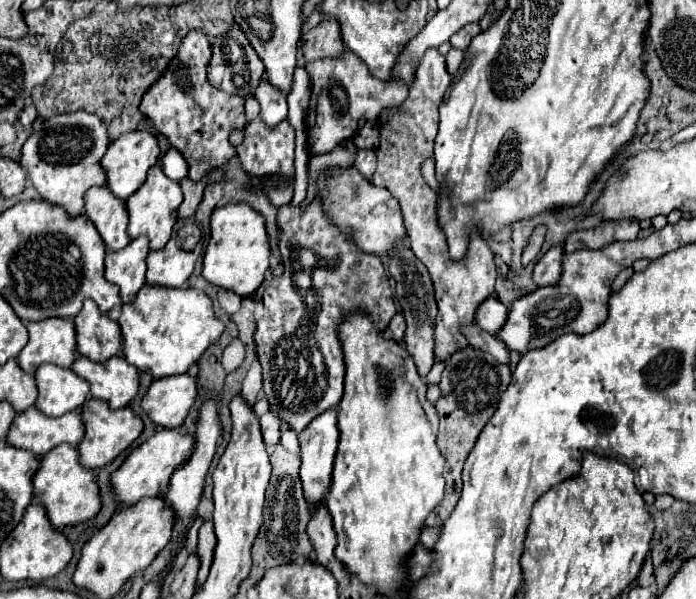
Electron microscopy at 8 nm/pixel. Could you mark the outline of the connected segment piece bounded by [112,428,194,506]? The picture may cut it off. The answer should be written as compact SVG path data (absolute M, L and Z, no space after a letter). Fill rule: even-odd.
M176 428L158 430L144 444L134 448L130 456L124 460L124 464L112 474L112 486L114 486L116 500L130 506L130 504L136 504L140 498L158 496L162 492L168 492L170 476L178 470L178 466L182 466L190 458L192 450L194 450L192 434L182 434Z

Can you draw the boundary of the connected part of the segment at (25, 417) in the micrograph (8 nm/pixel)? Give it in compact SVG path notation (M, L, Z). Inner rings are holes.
M30 406L26 412L18 414L8 432L8 442L14 448L30 450L38 456L44 456L58 444L80 444L86 434L82 412L74 410L58 418L42 414L36 406Z

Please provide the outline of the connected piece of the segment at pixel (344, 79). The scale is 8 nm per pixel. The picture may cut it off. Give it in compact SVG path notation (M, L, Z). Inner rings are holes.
M354 56L354 60L324 58L308 62L306 72L310 74L312 82L310 110L306 116L308 148L312 156L332 152L338 144L354 136L360 118L376 120L384 108L394 108L396 104L402 104L402 100L406 100L408 96L408 84L404 84L402 80L394 80L394 84L388 84L374 78L358 56Z

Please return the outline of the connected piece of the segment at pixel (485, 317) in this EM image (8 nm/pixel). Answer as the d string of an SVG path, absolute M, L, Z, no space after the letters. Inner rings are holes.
M488 296L476 310L476 322L480 324L482 330L490 332L490 334L496 334L498 328L502 328L502 324L506 322L506 314L508 314L508 308L496 300L494 296Z

